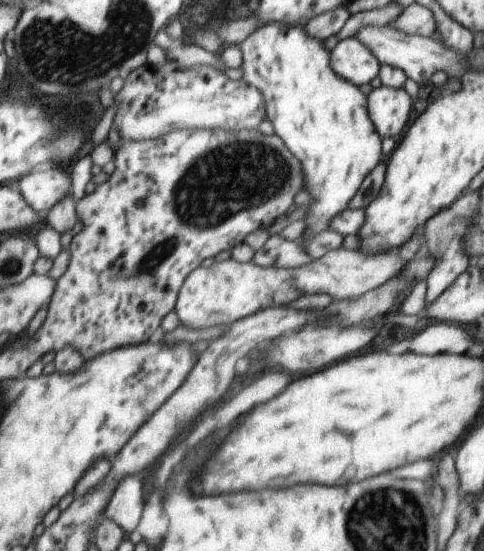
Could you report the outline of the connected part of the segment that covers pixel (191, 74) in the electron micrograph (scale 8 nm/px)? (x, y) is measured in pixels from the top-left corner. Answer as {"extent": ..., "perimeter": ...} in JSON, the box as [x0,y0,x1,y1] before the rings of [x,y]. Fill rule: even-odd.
{"extent":[114,60,266,141],"perimeter":[[[175,60],[135,70],[115,103],[119,110],[114,125],[125,141],[163,138],[177,130],[255,130],[266,119],[266,96],[258,87],[243,79],[231,80],[212,65],[181,68]]]}

